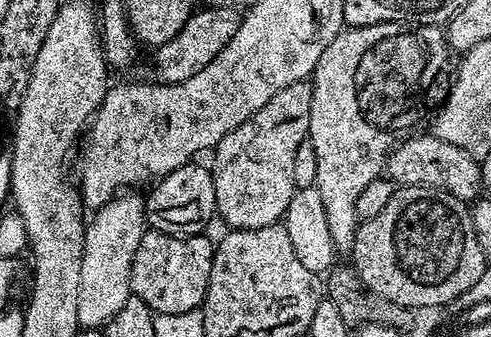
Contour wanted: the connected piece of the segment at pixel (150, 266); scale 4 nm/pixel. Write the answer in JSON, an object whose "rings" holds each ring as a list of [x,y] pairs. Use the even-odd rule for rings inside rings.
{"rings":[[[146,230],[143,234],[143,238],[139,242],[139,250],[135,250],[135,258],[131,262],[131,278],[129,279],[130,293],[134,296],[138,296],[138,298],[155,314],[187,314],[188,312],[198,311],[205,303],[207,286],[211,282],[211,262],[213,261],[213,249],[215,244],[212,239],[209,241],[207,237],[208,235],[205,234],[200,236],[172,236],[171,234]]]}

